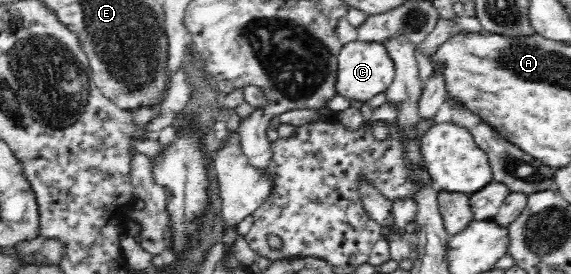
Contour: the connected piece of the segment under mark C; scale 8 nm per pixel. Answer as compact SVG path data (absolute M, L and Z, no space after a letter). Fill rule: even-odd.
M355 40L347 43L340 50L336 69L336 95L353 101L369 101L375 95L384 93L394 78L394 61L386 51L386 46L379 43L369 43Z

